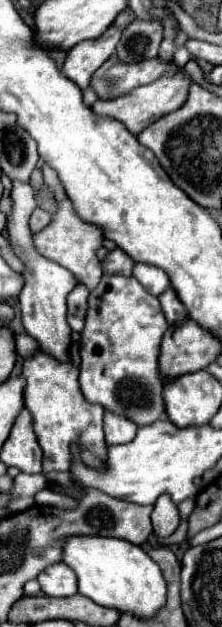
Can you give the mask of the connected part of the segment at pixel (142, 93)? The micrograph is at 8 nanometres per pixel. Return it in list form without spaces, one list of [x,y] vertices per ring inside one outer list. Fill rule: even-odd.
[[[181,69],[183,73],[173,75],[173,77],[161,77],[159,81],[153,81],[151,85],[143,85],[133,89],[131,93],[111,99],[111,101],[97,101],[93,105],[93,113],[95,115],[109,115],[117,121],[125,121],[125,127],[133,133],[139,135],[147,125],[151,125],[155,119],[163,117],[165,113],[171,113],[175,109],[179,109],[185,99],[187,99],[187,81],[191,81],[191,77],[185,73],[185,69]]]

